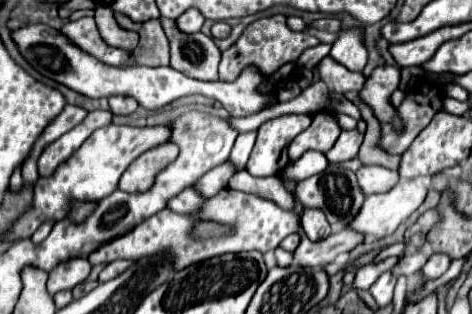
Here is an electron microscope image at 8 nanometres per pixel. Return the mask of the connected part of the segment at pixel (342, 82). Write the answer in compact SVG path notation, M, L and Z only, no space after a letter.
M329 56L321 60L319 76L327 84L327 88L331 92L337 92L337 94L345 94L349 90L357 90L359 92L363 88L363 84L365 84L363 74L347 72L341 64L335 64Z

